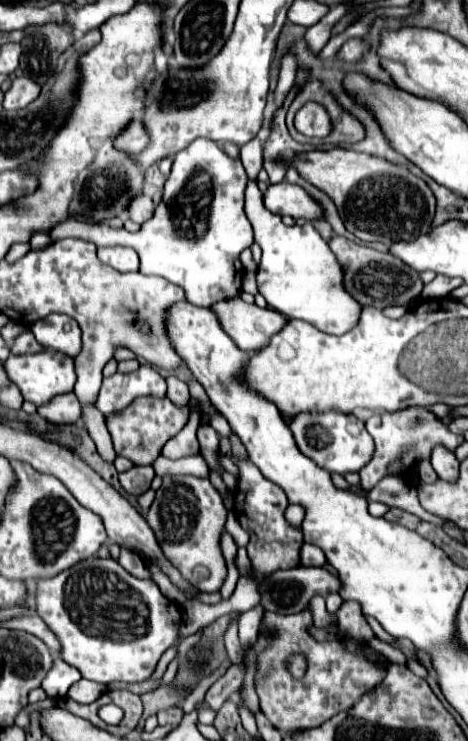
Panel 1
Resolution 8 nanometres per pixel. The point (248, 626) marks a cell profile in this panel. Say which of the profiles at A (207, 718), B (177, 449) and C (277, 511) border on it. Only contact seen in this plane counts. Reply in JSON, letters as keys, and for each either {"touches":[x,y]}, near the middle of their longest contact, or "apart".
{"A":"apart","B":"apart","C":{"touches":[249,609]}}

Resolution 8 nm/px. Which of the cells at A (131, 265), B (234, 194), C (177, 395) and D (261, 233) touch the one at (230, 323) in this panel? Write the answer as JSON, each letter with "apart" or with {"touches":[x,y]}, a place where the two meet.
{"A":"apart","B":{"touches":[224,299]},"C":"apart","D":{"touches":[278,311]}}

